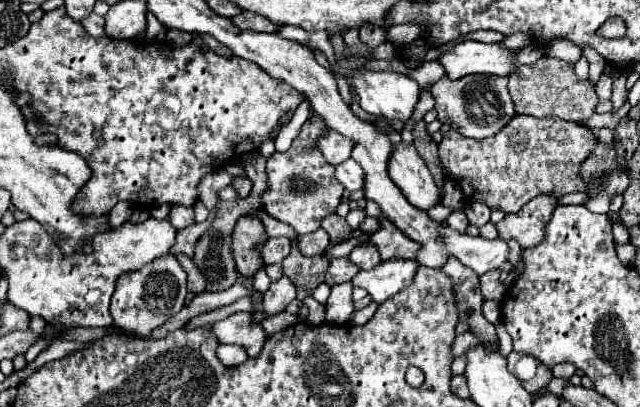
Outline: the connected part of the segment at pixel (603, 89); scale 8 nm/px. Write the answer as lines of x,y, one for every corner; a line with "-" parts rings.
603,75
603,77
599,79
599,83
595,85
597,97
599,97
599,99
611,99
611,85
613,85
613,79
607,77
607,75

